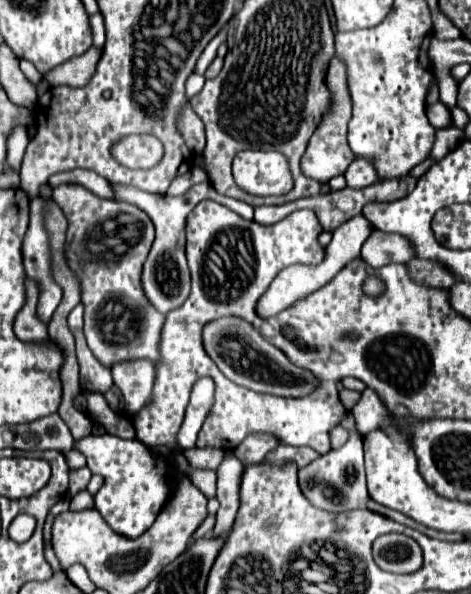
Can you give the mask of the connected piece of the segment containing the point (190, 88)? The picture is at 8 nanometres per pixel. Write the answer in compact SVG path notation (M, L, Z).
M191 74L187 80L187 98L193 98L195 94L199 94L203 84L205 84L205 78L201 74Z

